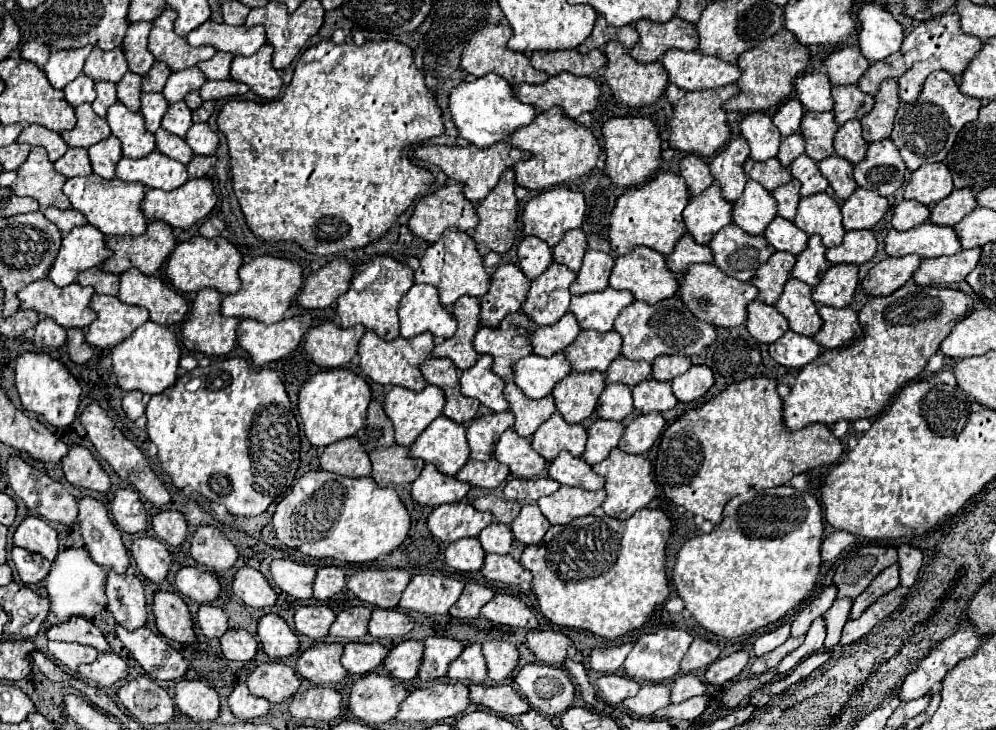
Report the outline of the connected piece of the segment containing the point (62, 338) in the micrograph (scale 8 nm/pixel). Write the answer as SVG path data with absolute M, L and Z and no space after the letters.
M42 318L34 330L36 332L32 342L40 348L58 348L58 346L64 346L66 342L66 330L62 326L56 326L52 318Z

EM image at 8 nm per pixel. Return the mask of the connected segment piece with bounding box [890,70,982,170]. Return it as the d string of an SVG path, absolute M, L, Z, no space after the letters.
M944 70L932 72L924 82L922 96L914 104L900 104L890 140L898 146L900 156L910 170L918 170L918 166L922 164L940 162L950 152L962 126L978 118L980 106L980 100L974 100L960 92L952 74Z

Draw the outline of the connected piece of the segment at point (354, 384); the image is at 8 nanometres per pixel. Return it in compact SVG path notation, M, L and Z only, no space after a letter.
M334 368L314 374L298 394L298 412L304 424L304 434L310 444L324 448L336 440L354 436L366 422L366 408L372 400L370 386L364 378L346 368Z

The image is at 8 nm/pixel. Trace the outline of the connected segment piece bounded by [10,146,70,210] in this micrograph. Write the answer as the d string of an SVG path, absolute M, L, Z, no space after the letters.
M32 148L28 160L18 168L18 180L10 186L18 196L30 196L40 202L42 208L56 206L60 210L70 208L68 198L62 192L66 178L54 170L44 150Z

